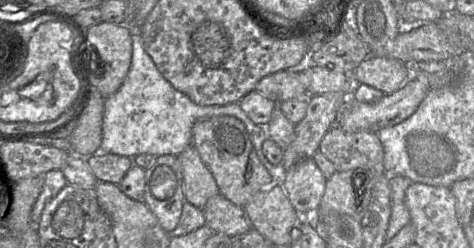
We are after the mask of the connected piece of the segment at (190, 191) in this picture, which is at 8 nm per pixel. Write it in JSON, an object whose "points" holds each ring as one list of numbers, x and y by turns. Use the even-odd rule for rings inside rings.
{"points":[[193,144,177,157,181,165,185,199,202,209,211,197,219,194,217,183]]}

